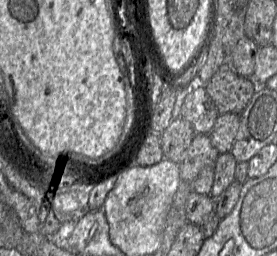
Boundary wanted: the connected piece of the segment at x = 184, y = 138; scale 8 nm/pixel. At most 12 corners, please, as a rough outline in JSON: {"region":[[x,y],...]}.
{"region":[[182,117],[160,135],[164,158],[180,164],[195,131]]}

